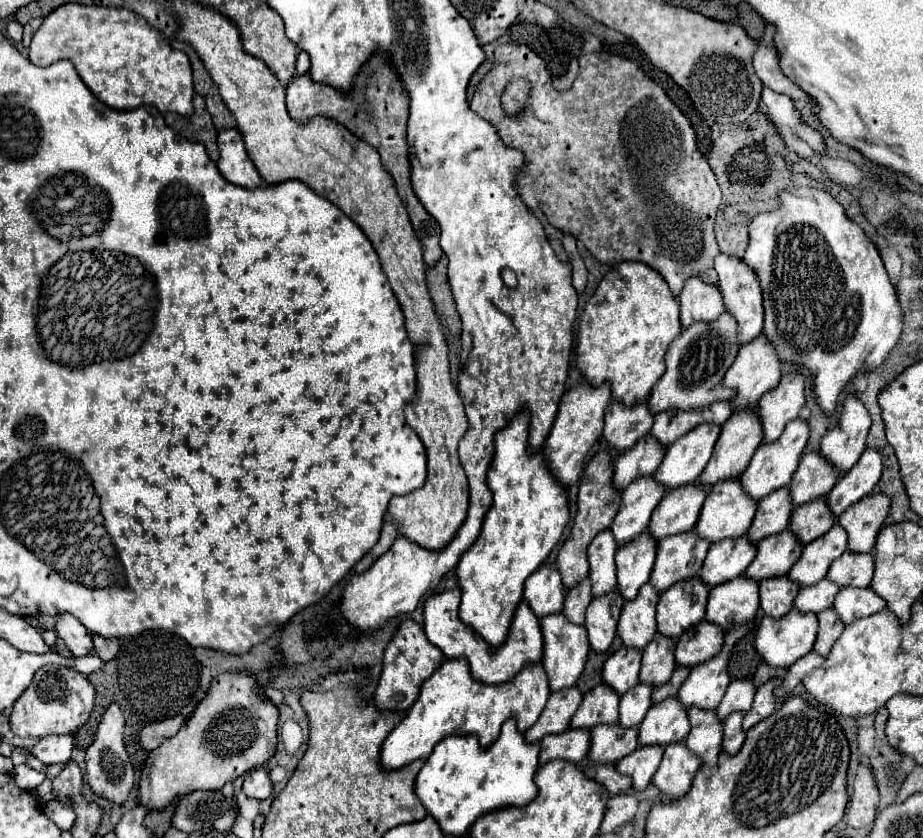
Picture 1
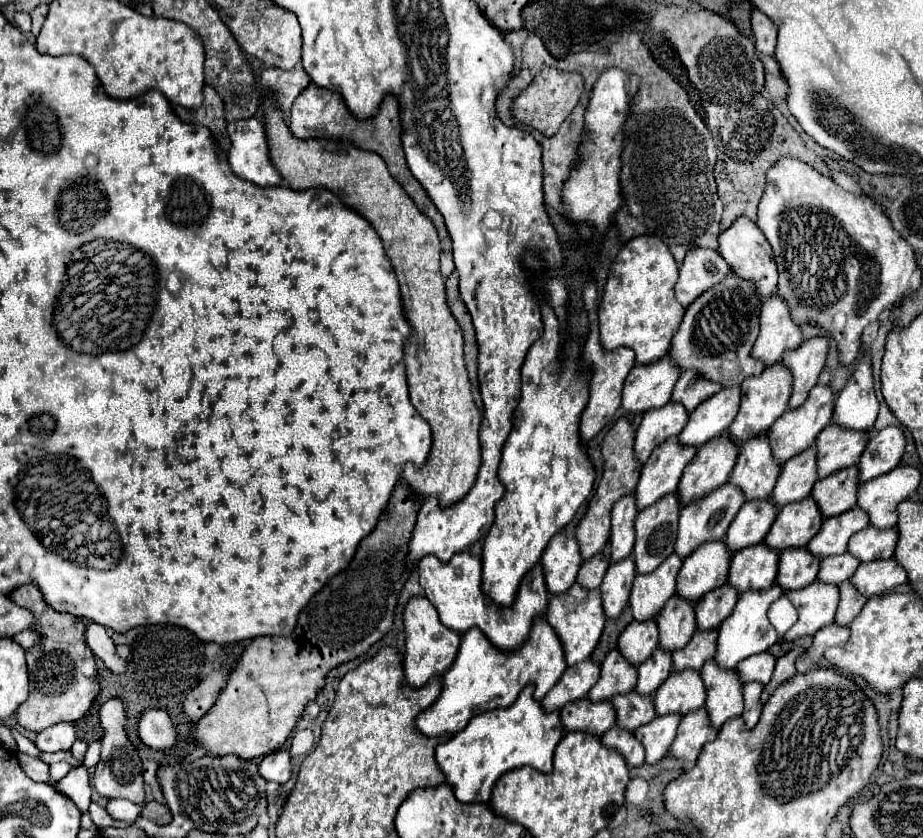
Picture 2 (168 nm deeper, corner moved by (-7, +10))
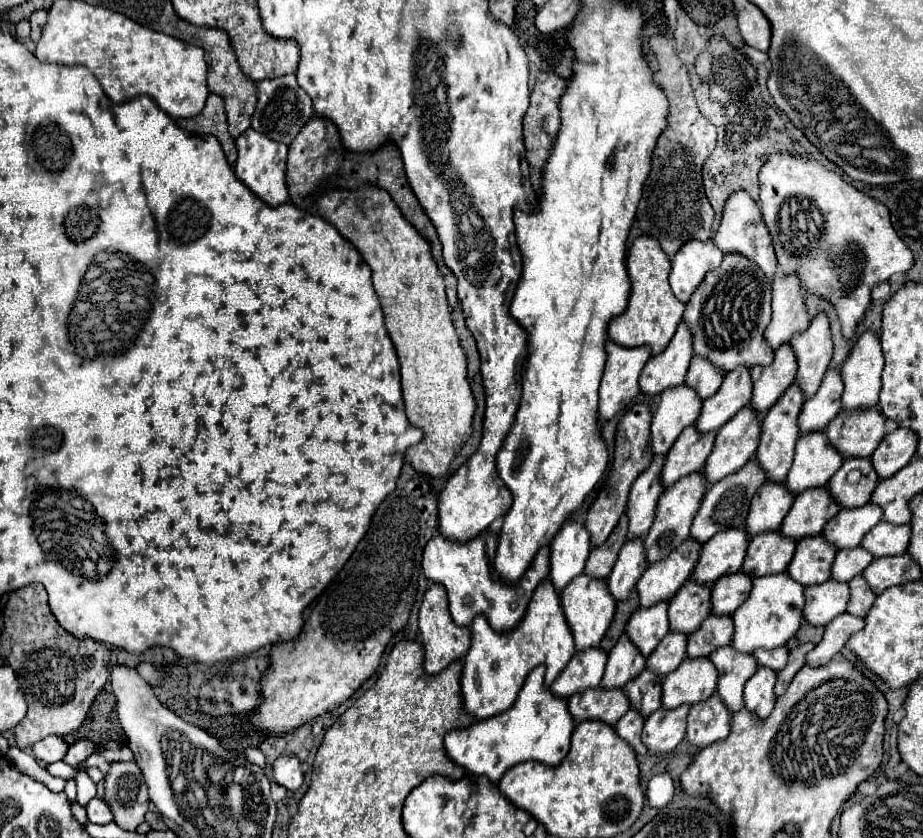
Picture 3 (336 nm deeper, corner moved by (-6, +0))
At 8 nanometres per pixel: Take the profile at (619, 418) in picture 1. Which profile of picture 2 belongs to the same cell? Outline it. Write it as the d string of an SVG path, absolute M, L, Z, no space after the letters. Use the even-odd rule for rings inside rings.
M668 355L652 365L638 365L624 381L620 407L628 415L660 409L670 401L676 381L678 371L674 371L674 363L670 363Z

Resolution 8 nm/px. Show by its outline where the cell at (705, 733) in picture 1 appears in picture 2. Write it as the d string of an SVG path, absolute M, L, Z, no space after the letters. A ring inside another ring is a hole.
M706 661L700 677L706 687L706 713L710 717L710 725L718 731L728 719L740 717L744 711L742 703L742 685L734 679L734 671L730 675L722 675L714 663Z

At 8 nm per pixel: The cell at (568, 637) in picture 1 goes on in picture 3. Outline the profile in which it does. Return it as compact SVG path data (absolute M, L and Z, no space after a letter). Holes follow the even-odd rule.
M581 573L581 577L575 577L561 591L561 601L563 601L565 617L569 621L573 637L575 637L575 647L579 651L589 649L589 647L597 647L601 643L607 627L611 625L611 619L615 613L615 601L611 597L611 591L607 589L607 581L593 579L593 577L587 577L585 573Z

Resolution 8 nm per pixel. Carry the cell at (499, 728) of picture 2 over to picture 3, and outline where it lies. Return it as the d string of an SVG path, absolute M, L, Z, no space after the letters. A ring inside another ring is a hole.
M545 665L535 667L525 685L521 687L517 701L505 713L489 717L485 721L475 721L465 729L451 729L445 735L445 747L449 757L467 769L469 777L487 775L491 783L499 783L503 773L523 761L539 761L545 765L559 765L559 761L569 751L571 733L575 727L573 717L569 715L567 699L549 693L549 687L543 683Z

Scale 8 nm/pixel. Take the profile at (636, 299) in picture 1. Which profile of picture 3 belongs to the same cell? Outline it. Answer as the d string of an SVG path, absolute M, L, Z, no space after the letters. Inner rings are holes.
M641 235L633 241L627 257L627 267L631 275L631 299L629 307L623 315L615 317L609 323L609 337L623 345L623 347L641 347L641 345L651 345L653 353L659 353L667 347L671 337L675 335L675 329L683 317L685 303L681 303L671 287L669 287L669 257L661 249L659 241L651 235Z

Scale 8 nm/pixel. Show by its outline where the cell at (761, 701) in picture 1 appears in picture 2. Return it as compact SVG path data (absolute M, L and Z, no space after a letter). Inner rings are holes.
M796 647L796 649L792 649L790 653L786 653L786 655L782 655L778 661L776 661L776 669L774 669L774 673L772 673L772 679L770 679L770 683L764 687L764 691L762 691L762 697L760 697L760 703L766 703L770 697L772 697L772 693L782 685L782 683L786 683L786 681L790 681L792 677L794 677L794 661L796 661L796 657L802 653L802 649L800 647Z

